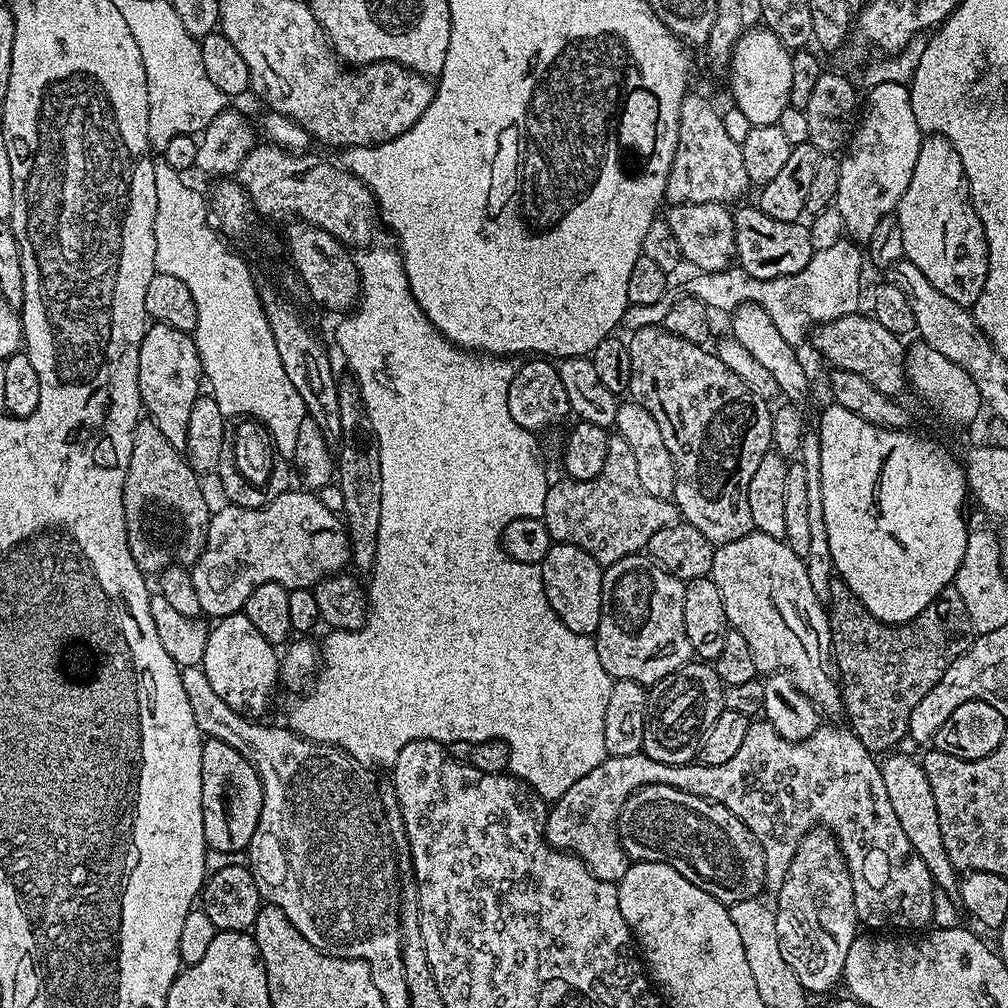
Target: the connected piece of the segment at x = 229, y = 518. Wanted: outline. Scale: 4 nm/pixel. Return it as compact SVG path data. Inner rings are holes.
M299 491L273 495L264 508L240 508L225 503L224 508L211 513L204 549L190 568L194 591L205 617L219 618L241 611L246 598L262 582L278 582L289 590L312 588L326 577L337 575L343 569L340 567L349 563L348 530L343 519L322 506L315 491Z

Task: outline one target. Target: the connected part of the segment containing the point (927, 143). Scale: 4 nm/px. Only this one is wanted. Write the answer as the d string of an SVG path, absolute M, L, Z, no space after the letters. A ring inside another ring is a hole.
M928 134L921 139L910 186L906 186L906 194L902 194L896 203L894 215L898 218L898 226L902 226L904 259L918 266L918 270L926 274L930 286L934 286L934 290L942 290L950 302L958 302L963 308L971 309L978 302L978 294L982 294L982 286L986 286L988 243L984 224L978 218L978 210L974 210L968 179L962 170L962 158L958 158L958 150L954 150L945 136Z

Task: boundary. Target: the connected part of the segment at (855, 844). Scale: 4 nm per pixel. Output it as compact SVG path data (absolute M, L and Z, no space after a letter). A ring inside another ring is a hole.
M760 718L755 722L749 723L746 730L746 738L742 742L742 747L734 753L734 758L730 758L726 762L722 762L722 766L706 766L699 762L691 764L667 764L666 762L658 762L654 758L644 755L643 751L634 754L626 754L625 756L605 756L604 761L598 766L594 766L594 770L590 770L590 774L586 774L586 778L578 778L578 782L574 782L574 786L570 786L570 790L566 790L566 794L562 794L562 798L558 798L549 807L548 821L544 823L544 839L558 848L562 852L570 852L582 861L587 868L594 874L594 878L605 880L611 884L616 884L626 874L629 866L629 858L624 852L624 847L620 844L620 839L616 833L616 823L620 817L622 806L628 800L628 795L645 788L647 784L665 784L666 786L674 786L678 790L682 790L686 794L694 794L700 796L704 800L712 800L715 804L726 806L726 810L730 810L730 814L734 814L742 821L750 830L750 834L754 834L754 838L762 846L762 854L764 855L764 888L772 891L772 894L779 894L782 890L782 882L788 877L790 870L790 862L794 858L794 854L798 850L798 846L802 842L802 838L807 832L812 831L817 826L823 826L829 829L833 836L836 837L840 848L844 851L844 857L848 863L850 870L850 882L854 886L854 906L856 907L856 919L861 925L864 924L868 930L924 930L933 923L932 911L934 910L934 900L937 889L934 887L930 878L930 870L926 868L926 863L913 852L910 839L906 838L905 831L902 830L898 817L894 814L894 809L890 806L890 797L886 792L886 785L883 776L880 773L880 764L877 757L866 750L866 746L862 746L862 742L850 730L843 727L835 728L835 723L824 722L820 727L814 730L814 734L805 740L787 740L778 734L778 730L774 730L774 726L770 726L768 721Z

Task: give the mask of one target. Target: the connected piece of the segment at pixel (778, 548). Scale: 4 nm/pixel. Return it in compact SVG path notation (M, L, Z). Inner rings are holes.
M753 530L734 542L719 545L713 551L710 575L714 586L718 586L718 594L722 594L722 606L726 606L729 625L738 634L742 634L742 638L746 638L750 654L754 654L757 673L787 674L793 686L806 694L806 698L810 698L825 717L839 717L844 711L844 699L840 696L836 662L832 659L828 613L810 586L802 557L784 540L770 538L770 534Z

